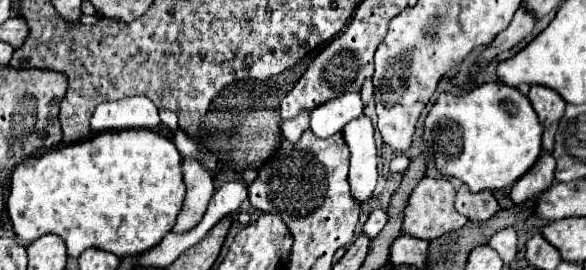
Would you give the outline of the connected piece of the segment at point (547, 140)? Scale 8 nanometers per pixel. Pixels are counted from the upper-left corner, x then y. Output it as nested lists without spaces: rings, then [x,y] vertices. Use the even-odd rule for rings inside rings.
[[[532,84],[528,98],[540,118],[540,124],[544,126],[544,134],[542,134],[542,148],[544,152],[552,152],[554,148],[554,134],[558,130],[558,122],[564,116],[564,108],[566,102],[562,100],[562,96],[558,96],[554,90],[540,86],[540,84]]]

